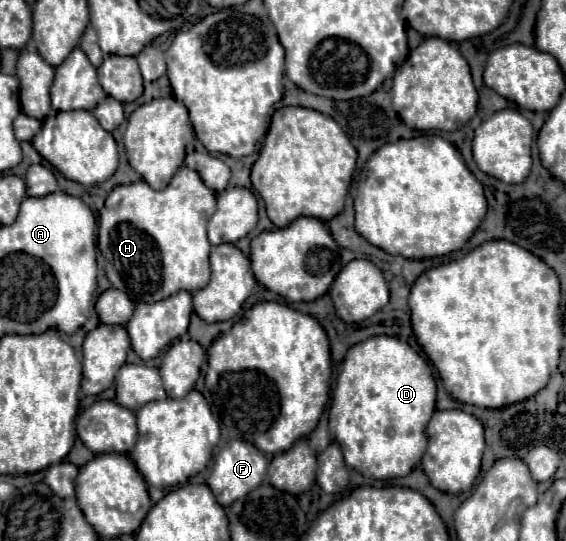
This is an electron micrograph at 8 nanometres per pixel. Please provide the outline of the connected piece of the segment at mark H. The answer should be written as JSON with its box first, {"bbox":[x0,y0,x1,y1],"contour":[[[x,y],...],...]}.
{"bbox":[98,166,216,302],"contour":[[[182,166],[172,182],[164,190],[152,190],[144,180],[128,184],[128,186],[116,186],[108,198],[104,208],[100,210],[98,218],[98,250],[104,256],[106,262],[106,276],[112,282],[116,290],[122,290],[132,298],[132,302],[158,302],[164,300],[180,290],[200,290],[208,284],[210,278],[210,242],[206,236],[206,224],[208,218],[216,212],[216,192],[212,192],[200,176]]]}

